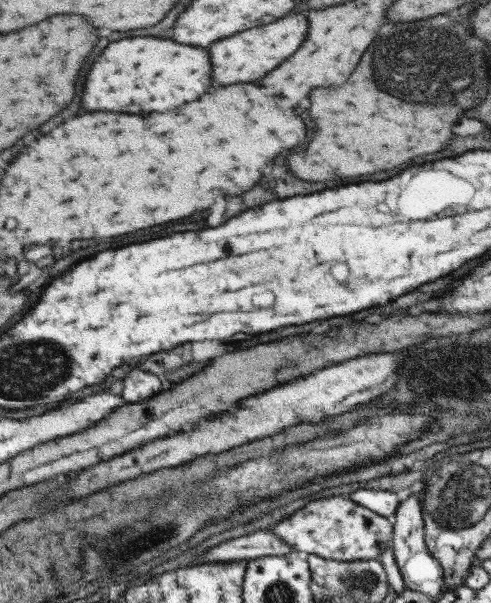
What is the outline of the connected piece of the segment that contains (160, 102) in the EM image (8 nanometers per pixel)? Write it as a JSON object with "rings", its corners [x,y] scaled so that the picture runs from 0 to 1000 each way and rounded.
{"rings":[[[253,63],[220,73],[175,123],[163,159],[171,182],[224,186],[338,186],[371,169],[391,169],[424,149],[428,100],[424,83],[403,76],[371,76],[326,63]]]}

